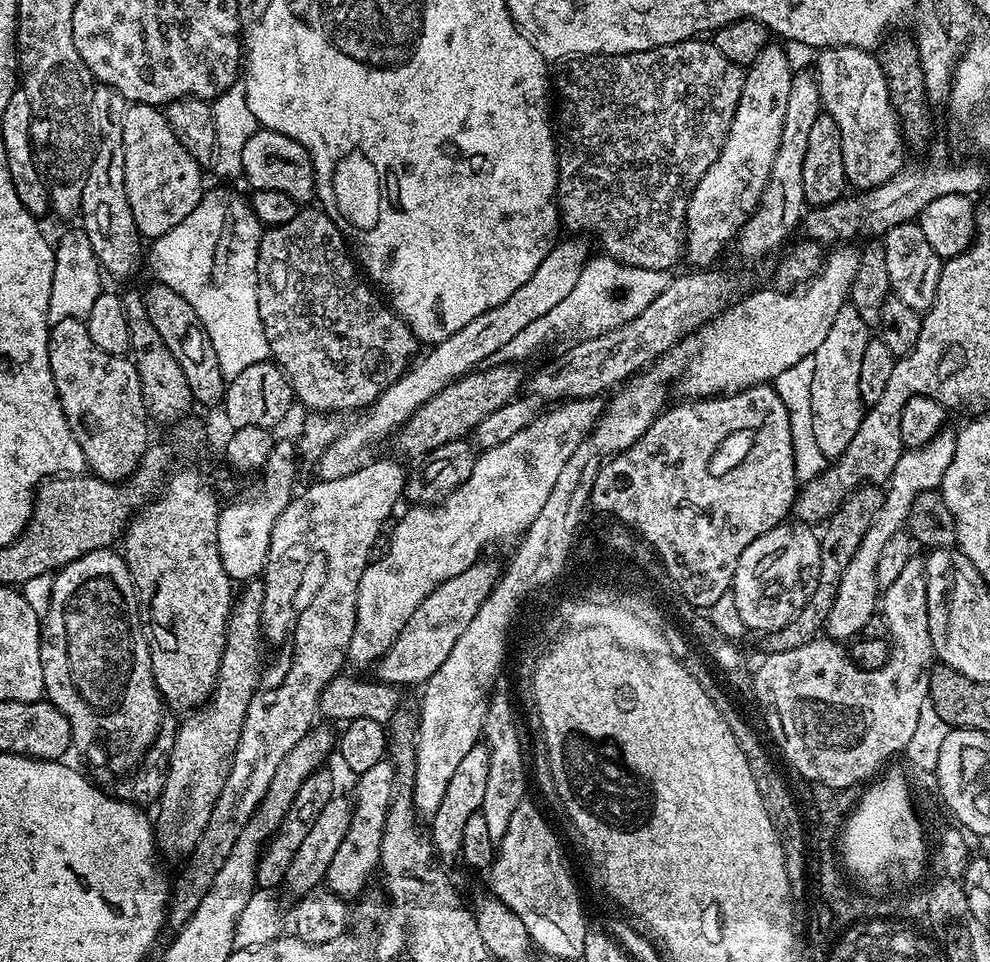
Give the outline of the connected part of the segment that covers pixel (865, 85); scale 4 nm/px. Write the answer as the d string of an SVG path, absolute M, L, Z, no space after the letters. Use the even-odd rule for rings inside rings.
M839 46L823 49L819 56L814 75L820 102L823 111L838 122L838 132L842 134L842 166L846 166L848 184L856 190L882 186L904 168L906 145L879 59L862 48Z

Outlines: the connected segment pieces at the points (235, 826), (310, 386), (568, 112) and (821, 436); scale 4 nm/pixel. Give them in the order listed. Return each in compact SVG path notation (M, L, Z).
M373 459L345 477L317 479L317 484L310 485L304 493L293 495L273 524L269 553L266 554L262 573L264 602L260 622L267 643L276 644L276 657L273 660L271 657L261 675L260 685L250 698L250 706L242 722L242 734L232 755L230 774L218 794L218 802L214 802L214 810L210 810L210 822L206 822L206 830L202 830L202 838L196 849L183 861L184 869L180 877L174 880L168 909L168 920L171 927L173 924L173 929L179 930L192 917L194 910L198 910L198 902L206 898L206 890L210 890L214 874L222 870L222 862L226 862L230 850L234 850L238 834L242 834L246 822L250 822L252 815L260 809L270 782L274 782L274 774L278 774L278 766L282 766L282 758L286 758L286 754L298 746L300 739L312 731L312 719L317 719L322 690L334 677L341 675L343 668L340 667L348 660L350 638L354 634L358 582L368 568L373 555L372 547L384 523L393 519L392 511L404 496L406 468L399 464L399 459L396 460Z
M304 210L297 211L296 216L294 218L290 218L290 222L286 222L282 226L274 226L273 228L268 228L267 231L265 231L263 235L261 235L260 249L258 250L258 262L256 263L256 289L258 290L258 314L262 318L262 326L264 327L264 333L266 334L266 342L268 343L268 350L271 359L275 361L275 363L279 364L280 368L283 369L283 371L288 375L288 380L289 382L292 383L292 391L294 393L295 399L299 401L299 403L301 400L301 402L304 403L306 407L308 407L308 410L311 410L312 412L323 412L325 414L348 414L348 411L350 411L351 408L365 407L364 409L367 409L369 406L374 405L376 400L379 399L380 395L382 395L382 393L386 391L386 389L389 386L391 386L392 383L394 383L397 379L399 379L400 376L402 376L405 372L408 371L410 365L413 363L414 360L414 357L412 358L412 355L415 354L416 348L418 349L418 341L416 336L410 330L410 326L404 321L404 319L402 319L402 317L400 317L399 314L392 311L391 307L389 307L389 305L385 303L385 301L381 299L379 295L377 295L378 297L376 297L375 294L371 292L371 290L373 291L373 289L369 287L369 285L365 283L363 279L361 279L362 281L360 281L359 278L356 277L357 265L354 263L354 260L353 260L354 265L352 265L352 260L350 257L348 257L349 245L346 243L346 237L344 233L341 232L340 229L336 227L335 222L333 222L333 220L326 213L324 213L322 210L315 210L315 211L316 212L304 212Z
M697 38L697 39L694 39L694 40L683 40L683 41L682 41L682 42L678 42L678 43L677 43L677 44L667 44L667 45L666 45L666 46L662 46L662 47L661 47L661 48L655 48L655 49L654 49L654 50L646 50L646 51L645 51L645 52L627 52L627 53L626 53L626 54L625 54L625 55L624 55L624 56L586 56L586 57L583 57L583 58L572 58L572 59L569 59L569 60L568 60L568 61L567 61L567 63L565 63L565 64L564 64L564 65L563 65L563 67L561 67L561 68L564 68L564 67L565 67L565 68L564 68L564 69L562 69L562 70L561 70L561 72L560 72L560 73L558 73L558 74L557 74L557 76L556 76L556 73L555 73L555 76L554 76L554 92L555 92L555 95L556 95L556 92L557 92L557 94L558 94L558 95L560 95L560 124L559 124L559 120L558 120L558 159L559 159L559 162L560 162L560 187L559 187L559 189L558 189L558 220L559 220L559 223L560 223L560 224L561 224L561 225L563 225L563 227L564 227L564 224L565 224L565 226L566 226L566 227L568 227L568 228L569 228L569 230L570 230L570 231L572 231L572 232L569 232L569 233L572 233L572 234L578 234L578 233L574 233L574 232L597 232L597 234L598 234L598 235L600 235L600 244L601 244L601 246L602 246L602 247L604 247L604 248L601 248L601 249L602 249L602 252L603 252L603 255L606 255L606 256L611 256L611 257L612 257L612 259L614 259L614 260L617 260L617 261L618 261L618 262L622 262L622 263L623 263L623 264L629 264L629 265L630 265L630 266L638 266L638 267L639 267L639 268L646 268L646 269L654 269L654 270L662 270L662 271L663 271L663 272L668 272L668 271L669 271L669 270L672 270L672 267L674 267L674 266L675 266L675 264L676 264L676 263L678 263L678 262L679 262L679 260L682 260L682 257L683 257L683 256L684 256L684 255L685 255L685 252L686 252L686 229L685 229L685 226L684 226L684 219L685 219L685 218L686 218L686 210L687 210L687 209L688 209L688 202L687 202L687 199L688 199L688 197L689 197L689 196L691 196L691 195L692 195L692 192L693 192L693 191L694 191L694 189L696 189L696 187L697 187L697 186L698 186L698 182L699 182L699 181L700 181L700 179L701 179L701 178L702 178L702 174L706 174L706 170L710 170L710 166L714 166L714 162L715 162L715 161L716 161L716 159L717 159L717 158L718 158L718 154L719 154L719 153L720 153L720 151L721 151L721 150L722 150L722 146L723 146L723 145L724 145L724 143L725 143L725 142L726 142L726 138L727 138L727 137L728 137L728 131L729 131L729 130L730 130L730 126L731 126L731 125L732 125L732 123L733 123L733 122L734 122L734 110L738 110L738 98L739 98L739 97L740 97L740 95L741 95L741 94L742 94L742 86L743 86L743 85L744 85L744 74L745 74L745 69L744 69L744 68L743 68L743 67L741 67L741 65L739 65L739 64L735 64L735 63L734 63L734 62L730 62L730 58L726 58L726 54L722 54L722 50L718 50L718 49L717 49L717 48L716 48L716 46L715 46L715 43L712 43L712 42L709 42L709 41L708 41L708 44L707 44L707 42L706 42L706 41L707 41L707 39L704 39L704 38Z
M846 303L838 310L834 323L826 333L822 346L814 356L814 382L810 382L810 410L814 414L814 439L822 454L835 458L850 446L858 426L864 421L866 406L858 390L858 374L862 371L862 353L870 339L870 326L862 322L862 314L852 303Z

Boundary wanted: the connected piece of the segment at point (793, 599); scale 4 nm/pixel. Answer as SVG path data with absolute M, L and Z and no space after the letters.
M785 522L762 533L738 558L730 594L745 629L767 634L786 626L806 606L820 577L820 536L809 525Z

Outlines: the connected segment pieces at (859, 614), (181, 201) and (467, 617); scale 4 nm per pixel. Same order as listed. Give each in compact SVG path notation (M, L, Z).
M951 431L939 432L921 448L910 448L898 458L898 466L894 466L892 477L886 481L884 501L874 514L870 528L863 535L858 550L850 560L846 571L840 576L838 594L831 606L828 620L825 624L827 633L836 640L850 640L859 635L869 619L877 613L880 600L880 589L877 586L877 566L879 555L890 537L901 531L908 522L912 504L924 492L930 492L941 487L943 475L954 458L956 436Z
M129 103L126 122L122 122L122 142L126 150L126 198L130 198L130 214L134 214L141 237L155 238L174 230L198 206L201 165L178 142L163 111L154 104Z
M484 563L471 564L466 570L462 570L462 574L442 582L423 600L418 610L410 614L398 638L375 665L375 679L379 683L420 686L430 679L438 666L442 666L442 662L446 662L450 650L454 650L454 642L458 642L458 638L462 638L462 630L466 630L466 626L474 622L474 614L478 614L482 602L486 602L498 583L498 568L496 572L494 565Z

